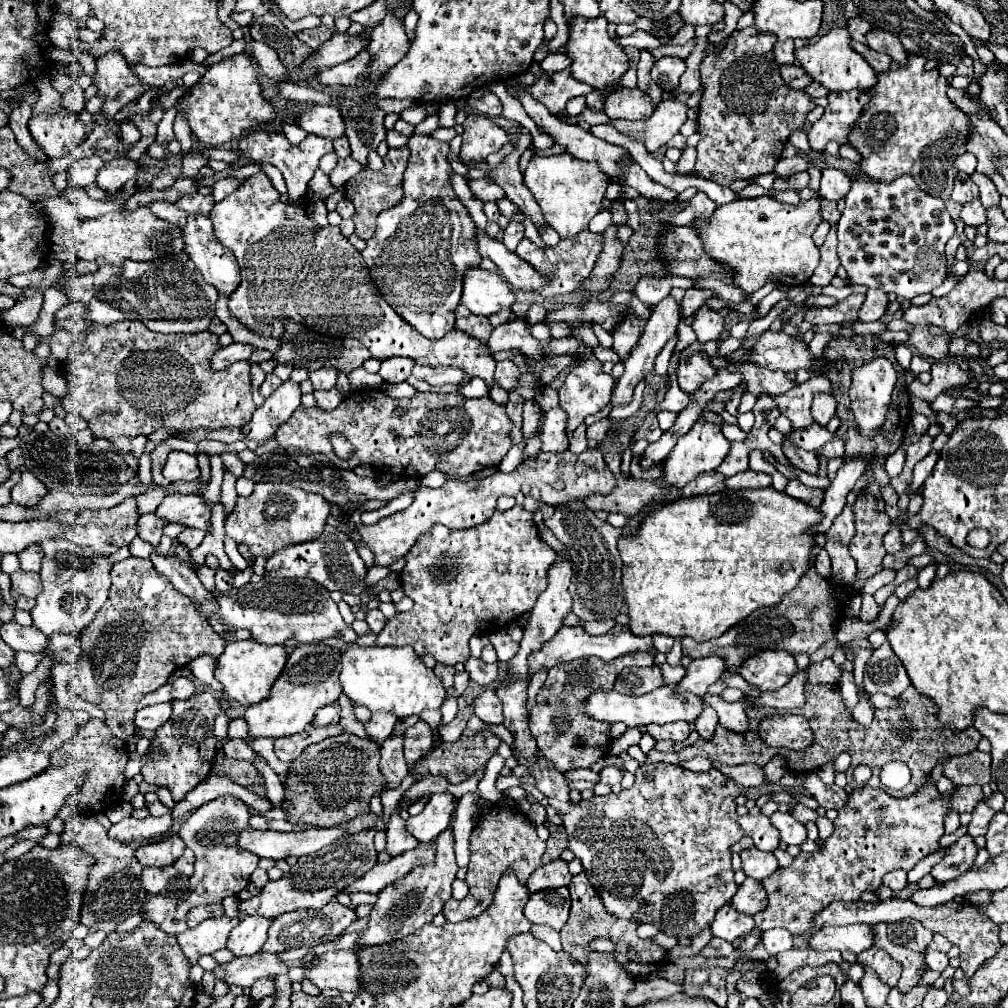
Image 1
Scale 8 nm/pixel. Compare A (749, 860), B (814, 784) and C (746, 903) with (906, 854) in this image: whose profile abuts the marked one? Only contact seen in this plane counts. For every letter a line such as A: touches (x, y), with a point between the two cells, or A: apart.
A: touches (769, 874)
B: touches (843, 802)
C: touches (766, 898)

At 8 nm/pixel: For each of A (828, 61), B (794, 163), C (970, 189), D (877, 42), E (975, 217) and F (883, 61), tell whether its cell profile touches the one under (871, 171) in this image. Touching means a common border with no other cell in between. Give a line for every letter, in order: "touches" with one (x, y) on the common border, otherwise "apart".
A: touches (875, 84)
B: apart
C: touches (952, 191)
D: touches (899, 64)
E: touches (960, 215)
F: touches (886, 70)

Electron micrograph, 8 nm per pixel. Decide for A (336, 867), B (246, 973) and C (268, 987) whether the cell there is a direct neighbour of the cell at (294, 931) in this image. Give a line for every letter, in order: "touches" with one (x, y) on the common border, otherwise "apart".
A: touches (303, 908)
B: touches (269, 952)
C: apart

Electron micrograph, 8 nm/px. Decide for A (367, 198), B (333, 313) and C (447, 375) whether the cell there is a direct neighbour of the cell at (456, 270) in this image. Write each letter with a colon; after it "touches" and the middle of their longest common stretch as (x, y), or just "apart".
A: touches (401, 198)
B: touches (395, 308)
C: apart

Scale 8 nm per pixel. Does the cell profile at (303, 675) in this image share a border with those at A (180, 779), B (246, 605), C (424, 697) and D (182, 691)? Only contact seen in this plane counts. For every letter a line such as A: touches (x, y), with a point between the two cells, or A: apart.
A: apart
B: touches (310, 643)
C: touches (339, 672)
D: apart

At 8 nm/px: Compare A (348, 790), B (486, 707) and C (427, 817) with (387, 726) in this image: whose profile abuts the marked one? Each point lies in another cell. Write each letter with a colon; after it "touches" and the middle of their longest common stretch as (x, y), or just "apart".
A: touches (372, 740)
B: apart
C: apart

